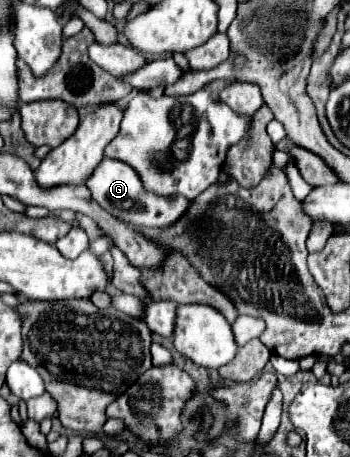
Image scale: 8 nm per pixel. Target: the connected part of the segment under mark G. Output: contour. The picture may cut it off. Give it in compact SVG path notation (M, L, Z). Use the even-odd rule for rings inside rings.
M103 158L101 164L95 168L91 178L85 182L85 186L91 190L91 196L113 216L131 222L135 226L147 226L147 228L163 228L173 224L185 210L187 210L187 198L181 194L171 194L171 198L163 198L157 194L151 194L143 190L143 180L131 166L119 160Z

